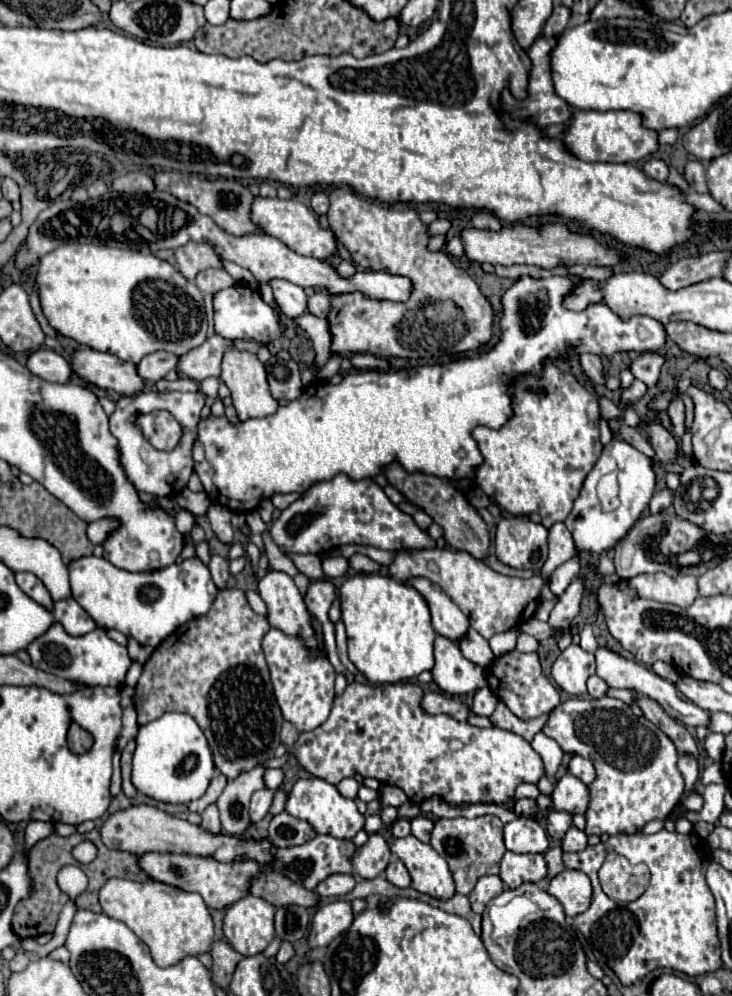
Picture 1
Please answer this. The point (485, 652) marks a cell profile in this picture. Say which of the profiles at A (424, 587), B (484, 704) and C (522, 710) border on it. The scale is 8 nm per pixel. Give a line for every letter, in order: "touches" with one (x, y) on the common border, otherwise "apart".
A: touches (463, 635)
B: apart
C: touches (490, 663)

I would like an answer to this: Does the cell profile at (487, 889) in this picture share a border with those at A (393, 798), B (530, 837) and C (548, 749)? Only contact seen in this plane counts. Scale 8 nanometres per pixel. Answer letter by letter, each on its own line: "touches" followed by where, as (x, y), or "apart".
A: apart
B: apart
C: apart

